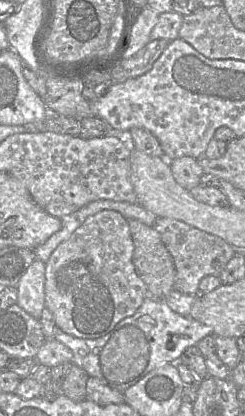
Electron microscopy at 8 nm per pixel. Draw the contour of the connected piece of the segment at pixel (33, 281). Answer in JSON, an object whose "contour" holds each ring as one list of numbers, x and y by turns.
{"contour":[[36,258,17,285,18,299,16,304,38,320,40,320,42,311,46,307,45,271,45,263]]}

